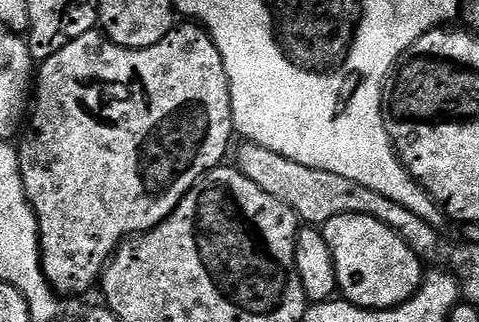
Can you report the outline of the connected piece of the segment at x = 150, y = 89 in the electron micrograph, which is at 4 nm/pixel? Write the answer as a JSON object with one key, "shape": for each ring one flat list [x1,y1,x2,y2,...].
{"shape":[[184,21,173,27,172,32,158,45,150,45,141,51,131,51,129,47,120,47,99,30,87,31,82,37,70,41,66,49,58,49,54,57,43,60,34,75,34,102,30,107,30,118,23,132,24,140,18,143,20,172,26,189,28,203,36,211,36,220,40,230,40,268,50,286,57,295,84,295,91,287,99,284,104,268,109,259,116,254,120,244,133,235,154,229,176,206,190,193,190,189,208,171,221,166,225,162,224,154,233,146,234,128,232,126,232,98,230,97,230,81,226,77,226,65,222,61,222,53,218,53,218,45,214,45,203,27,192,21]]}

